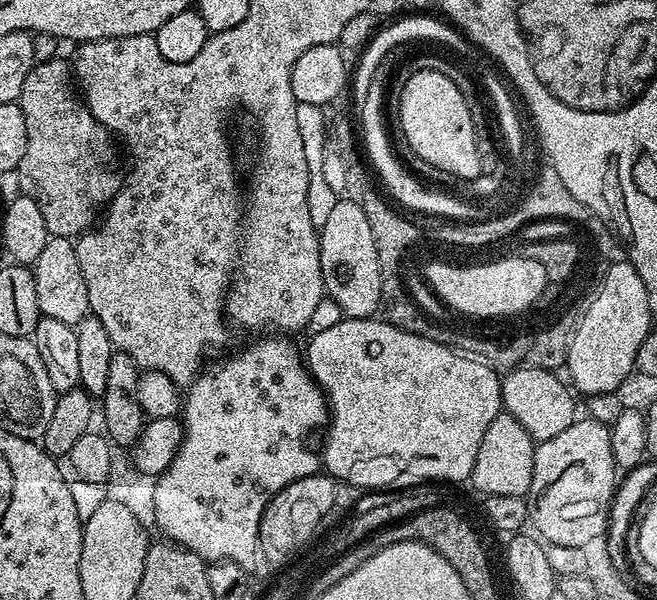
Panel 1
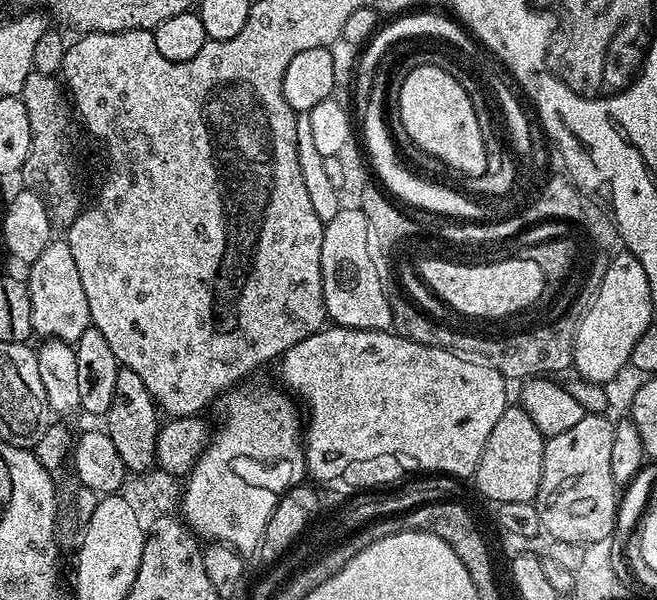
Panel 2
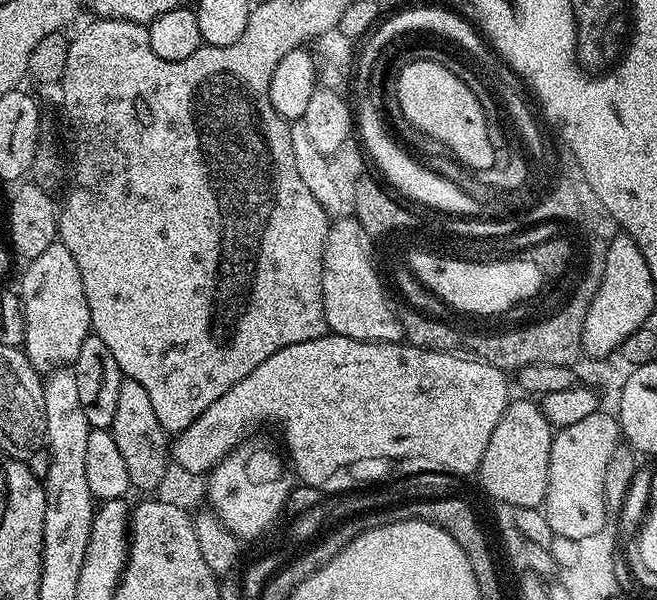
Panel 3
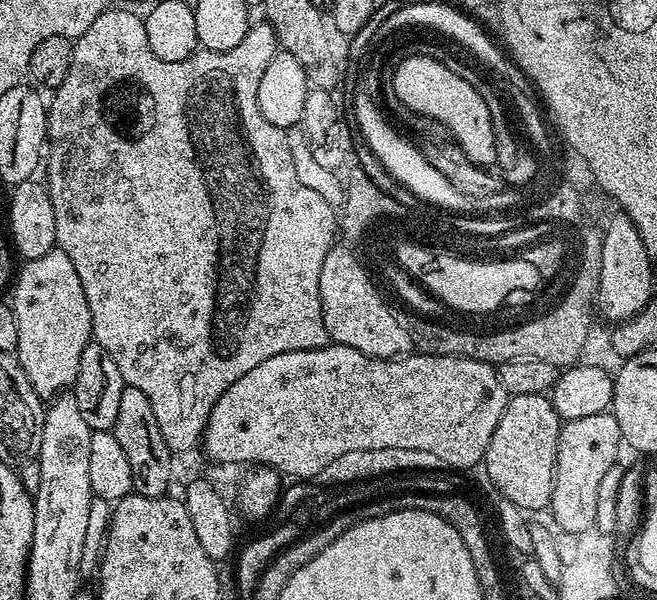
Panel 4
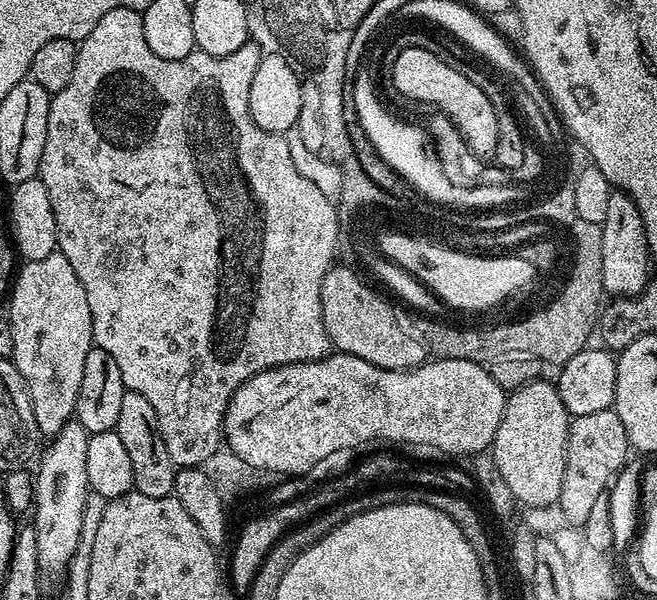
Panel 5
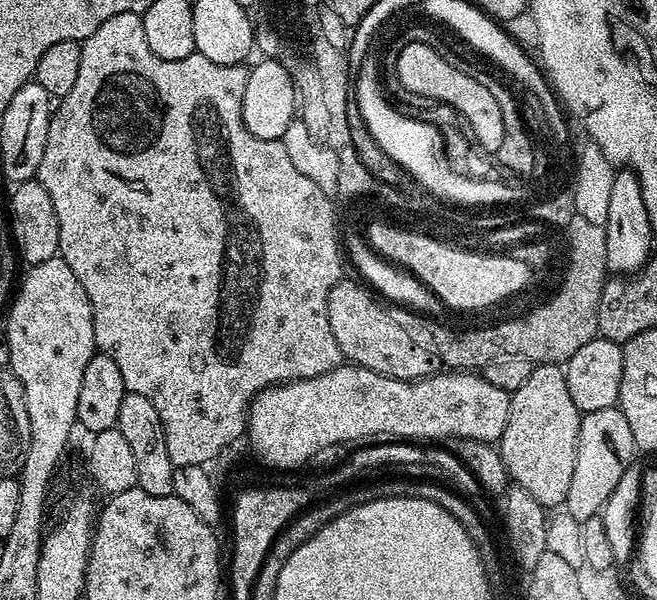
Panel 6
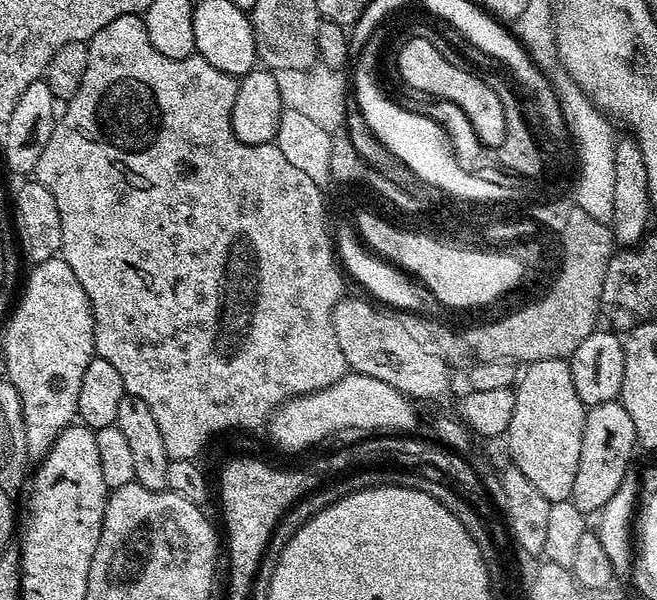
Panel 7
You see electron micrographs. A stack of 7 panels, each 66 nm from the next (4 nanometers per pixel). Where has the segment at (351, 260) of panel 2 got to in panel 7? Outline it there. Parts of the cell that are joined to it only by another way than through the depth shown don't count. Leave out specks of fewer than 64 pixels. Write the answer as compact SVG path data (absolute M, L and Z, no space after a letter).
M344 296L334 310L334 332L349 369L381 379L412 400L440 400L446 397L450 392L452 374L449 364L437 355L425 352L404 326L403 319L382 312L372 306L374 304L369 299L366 300Z

